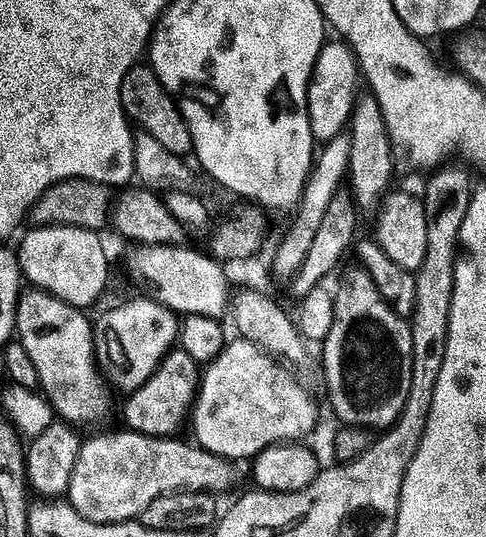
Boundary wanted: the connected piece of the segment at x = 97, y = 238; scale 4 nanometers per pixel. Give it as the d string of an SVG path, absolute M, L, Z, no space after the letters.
M38 226L21 242L19 257L24 281L30 287L46 290L78 310L88 311L105 294L109 282L109 258L100 233L81 227Z

